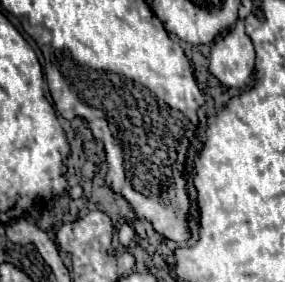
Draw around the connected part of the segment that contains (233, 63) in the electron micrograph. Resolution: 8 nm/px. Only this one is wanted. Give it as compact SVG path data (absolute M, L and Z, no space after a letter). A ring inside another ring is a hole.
M238 19L234 29L212 45L210 73L232 89L244 89L254 73L254 61L254 45L244 31L244 21Z

